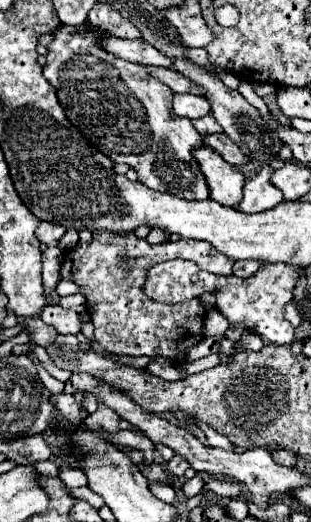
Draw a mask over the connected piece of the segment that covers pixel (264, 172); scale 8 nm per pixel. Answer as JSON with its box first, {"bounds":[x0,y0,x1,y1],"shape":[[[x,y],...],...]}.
{"bounds":[238,164,284,214],"shape":[[[264,164],[254,178],[246,180],[244,198],[238,206],[240,212],[252,214],[252,212],[268,210],[268,208],[272,208],[272,206],[276,206],[278,202],[284,200],[282,192],[270,182],[270,174],[274,174],[274,168]]]}

